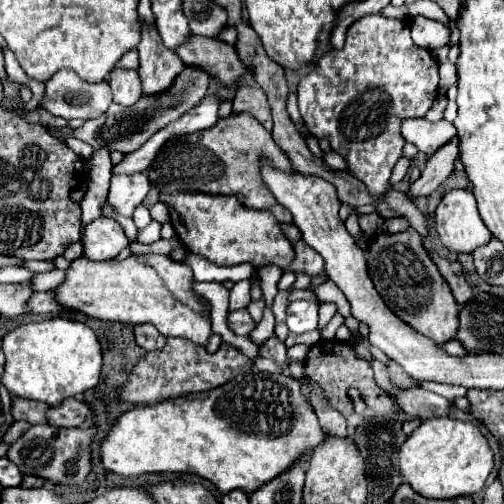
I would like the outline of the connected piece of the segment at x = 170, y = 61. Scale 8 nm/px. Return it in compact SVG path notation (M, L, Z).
M142 24L142 40L138 44L140 68L138 76L142 82L144 96L158 96L172 88L178 72L184 64L176 52L164 48L158 30Z

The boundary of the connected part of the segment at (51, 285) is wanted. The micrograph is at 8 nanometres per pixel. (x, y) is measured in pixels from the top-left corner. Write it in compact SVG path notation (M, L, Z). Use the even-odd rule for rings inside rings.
M52 270L52 272L46 272L46 274L36 274L32 278L32 286L34 286L34 290L50 292L50 290L58 288L58 284L62 284L62 280L64 280L64 272Z

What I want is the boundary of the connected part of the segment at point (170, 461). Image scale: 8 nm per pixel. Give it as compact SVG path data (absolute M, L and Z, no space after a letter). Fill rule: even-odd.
M250 372L250 374L240 374L236 376L234 380L226 382L224 386L220 388L214 388L210 392L200 392L200 394L190 394L190 396L182 396L182 398L176 398L176 400L168 400L168 402L162 402L162 404L156 404L156 406L136 406L134 410L122 414L116 424L112 426L108 438L102 442L102 464L116 472L116 474L122 474L122 476L140 476L140 474L160 474L160 472L184 472L184 474L196 474L200 478L206 478L210 480L218 492L232 492L232 490L244 490L244 492L254 492L258 490L260 486L268 484L270 480L274 480L274 476L280 476L280 472L288 472L294 462L298 462L306 452L314 450L316 446L320 446L322 442L326 440L326 434L322 432L320 424L318 424L318 418L312 410L312 404L310 400L304 396L302 392L302 384L292 378L290 374L284 374L284 372L278 372L278 374L260 374L260 372Z

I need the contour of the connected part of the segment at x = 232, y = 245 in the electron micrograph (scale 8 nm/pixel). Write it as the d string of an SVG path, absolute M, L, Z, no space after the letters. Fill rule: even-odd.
M162 192L160 202L168 206L171 223L182 244L192 254L204 256L212 264L236 266L248 262L254 268L266 264L286 268L294 260L290 240L282 234L280 222L268 210L258 210L258 214L252 214L238 202L238 198L220 198L206 192Z

